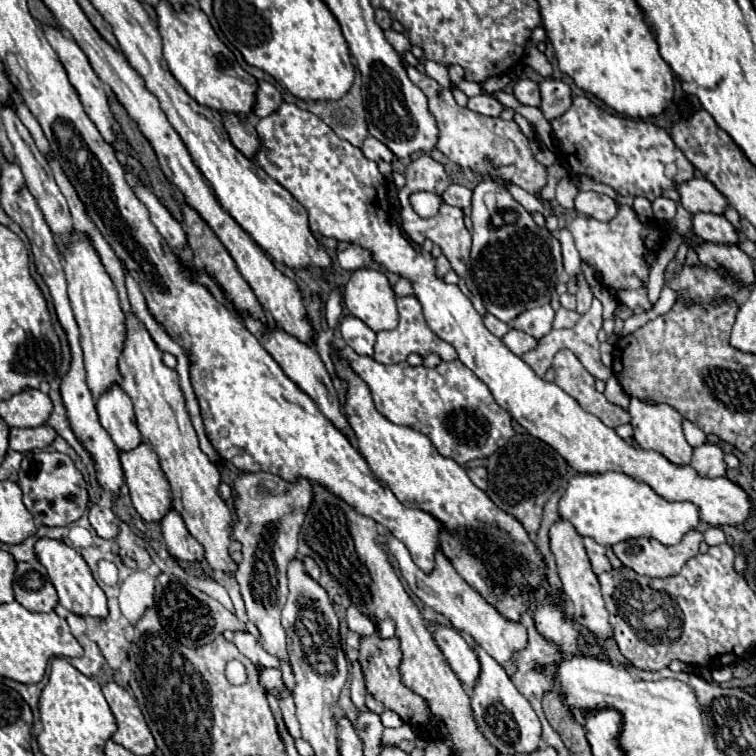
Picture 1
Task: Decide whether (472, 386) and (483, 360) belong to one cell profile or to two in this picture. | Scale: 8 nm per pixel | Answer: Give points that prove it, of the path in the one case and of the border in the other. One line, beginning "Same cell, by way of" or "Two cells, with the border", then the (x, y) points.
Two cells, with the border (458, 358), (472, 373), (476, 374), (476, 377), (479, 377), (490, 388), (496, 403), (500, 407), (507, 409), (513, 419)

